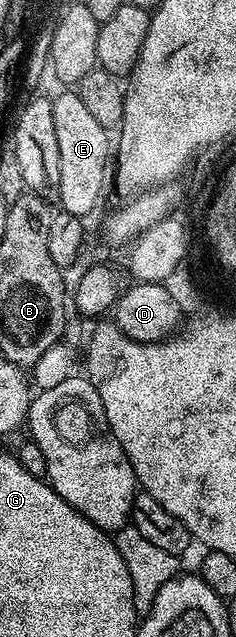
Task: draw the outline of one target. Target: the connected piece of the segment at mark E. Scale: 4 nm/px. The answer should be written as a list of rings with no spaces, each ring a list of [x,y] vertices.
[[[64,89],[60,96],[52,99],[54,109],[54,134],[58,136],[58,185],[56,195],[60,204],[59,210],[74,213],[81,217],[88,214],[100,203],[100,194],[104,191],[104,182],[110,179],[110,139],[109,128],[98,125],[97,119],[86,110],[79,93],[72,89]]]

